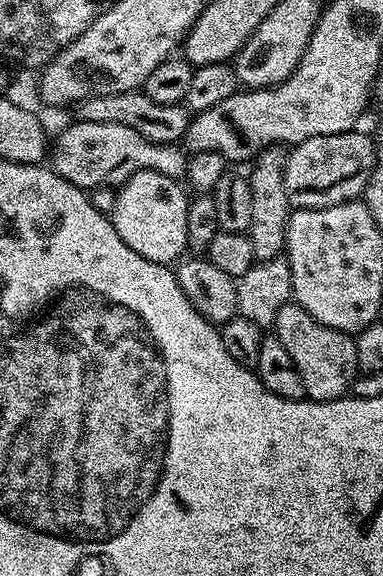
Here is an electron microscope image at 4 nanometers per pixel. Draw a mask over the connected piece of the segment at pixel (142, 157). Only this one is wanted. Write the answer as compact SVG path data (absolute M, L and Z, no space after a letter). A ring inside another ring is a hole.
M70 121L71 124L51 142L51 168L60 178L75 184L80 190L94 192L100 186L120 187L135 172L157 170L168 178L180 179L185 173L187 154L180 145L155 144L143 140L139 132L124 124L95 124Z

